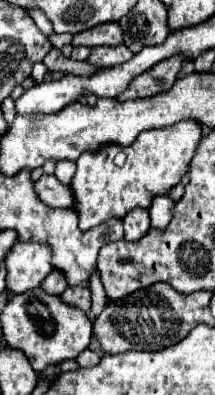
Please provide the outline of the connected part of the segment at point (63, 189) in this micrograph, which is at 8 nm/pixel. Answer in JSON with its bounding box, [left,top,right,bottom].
[36,175,74,207]

